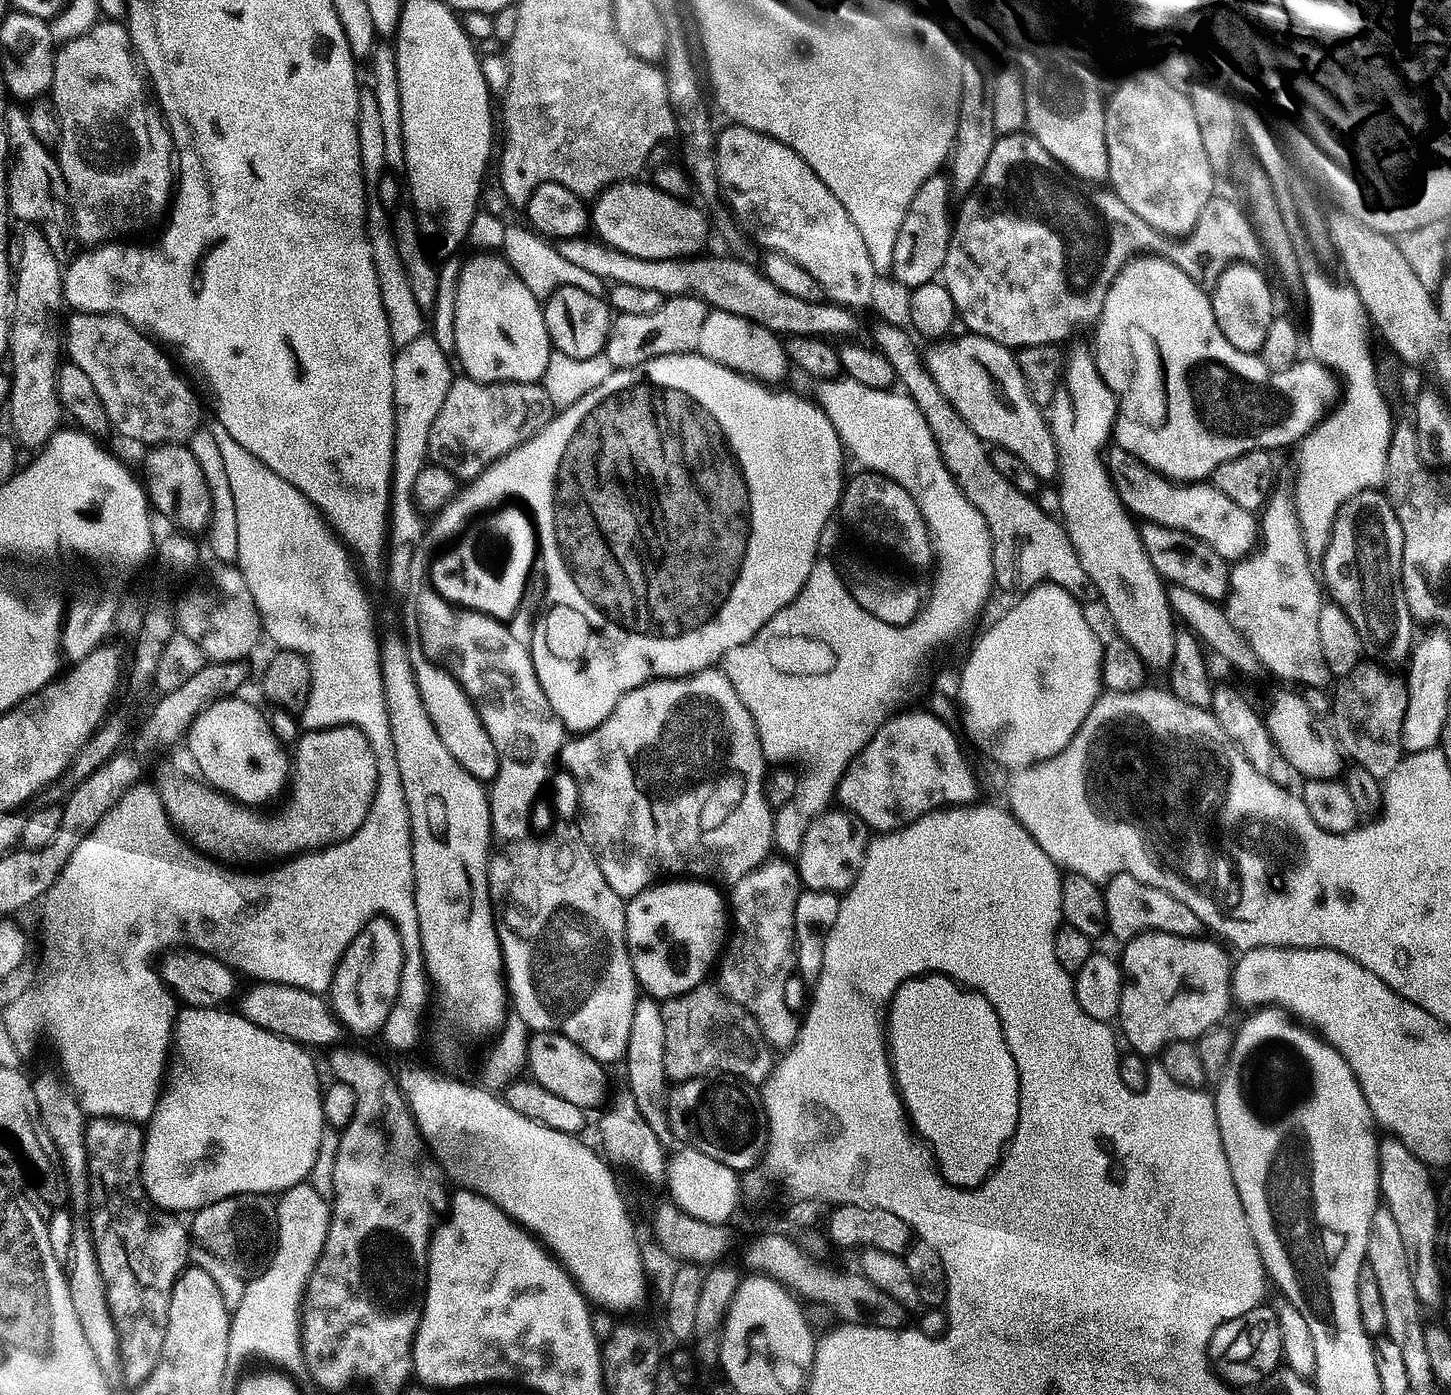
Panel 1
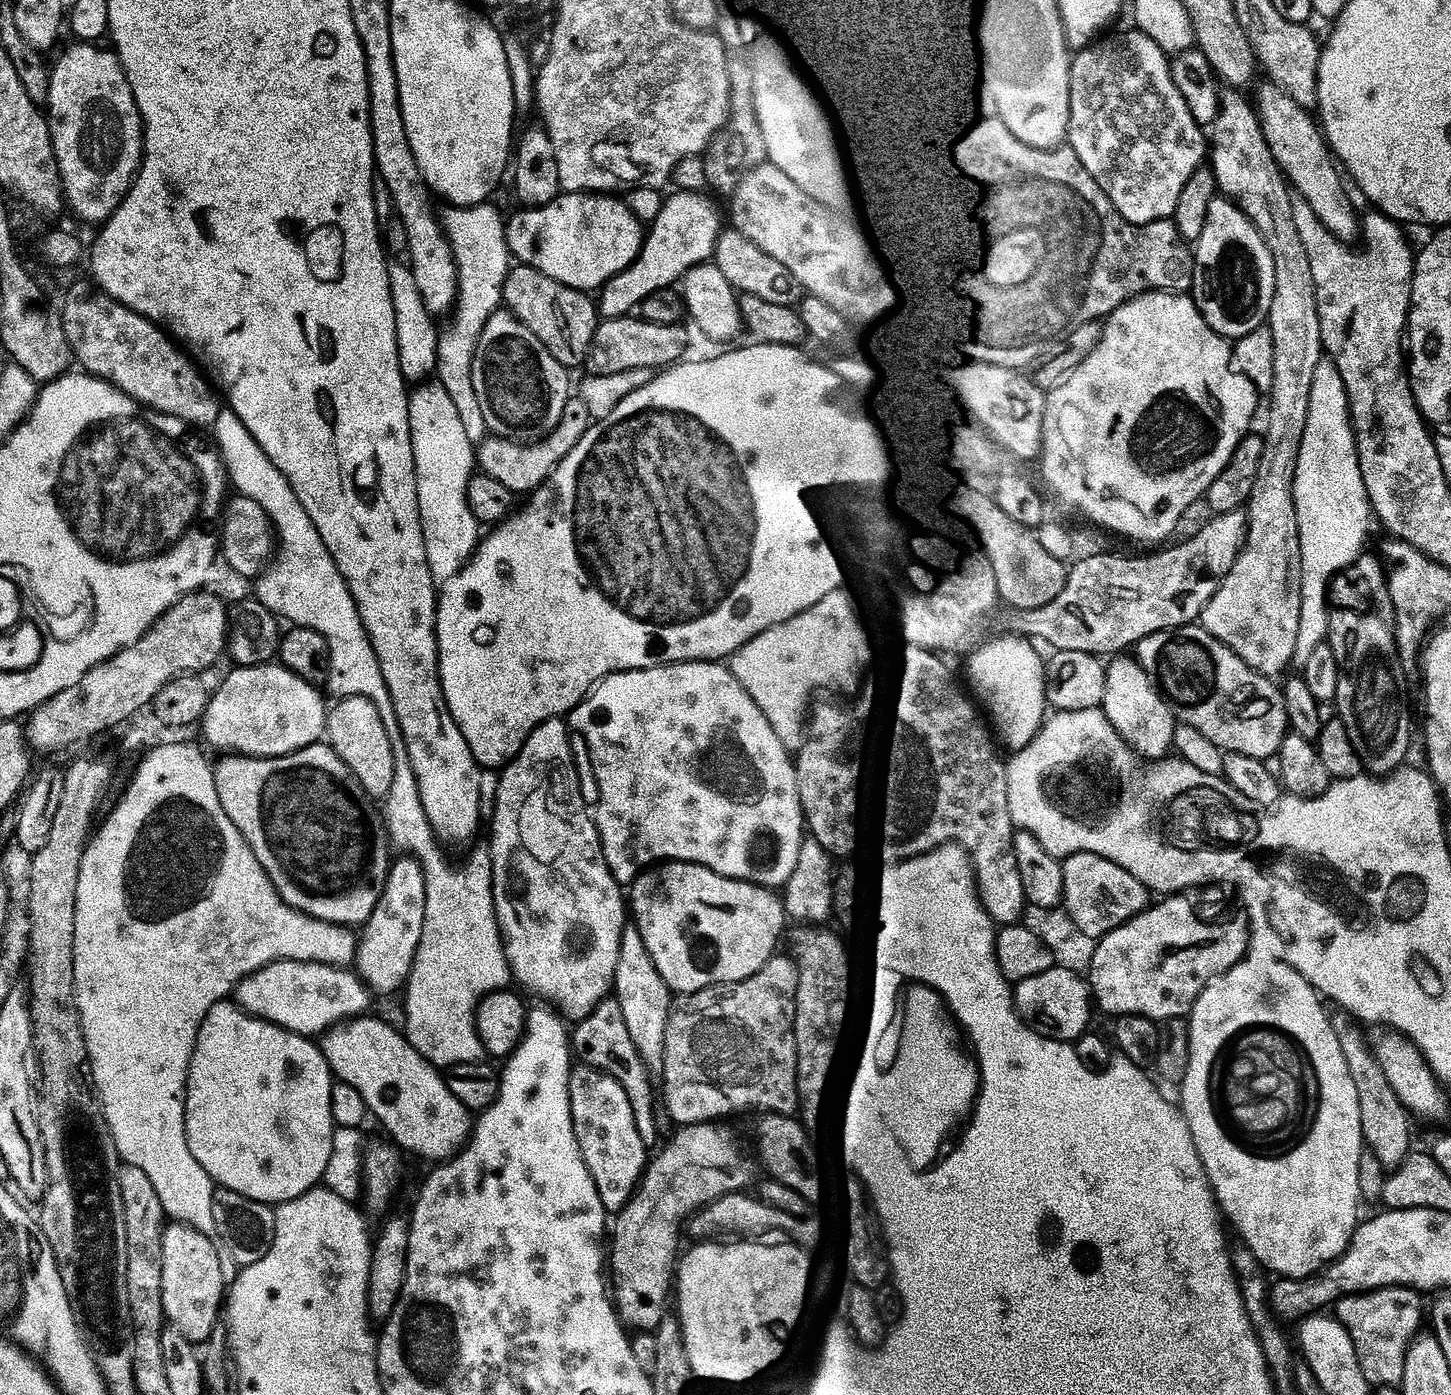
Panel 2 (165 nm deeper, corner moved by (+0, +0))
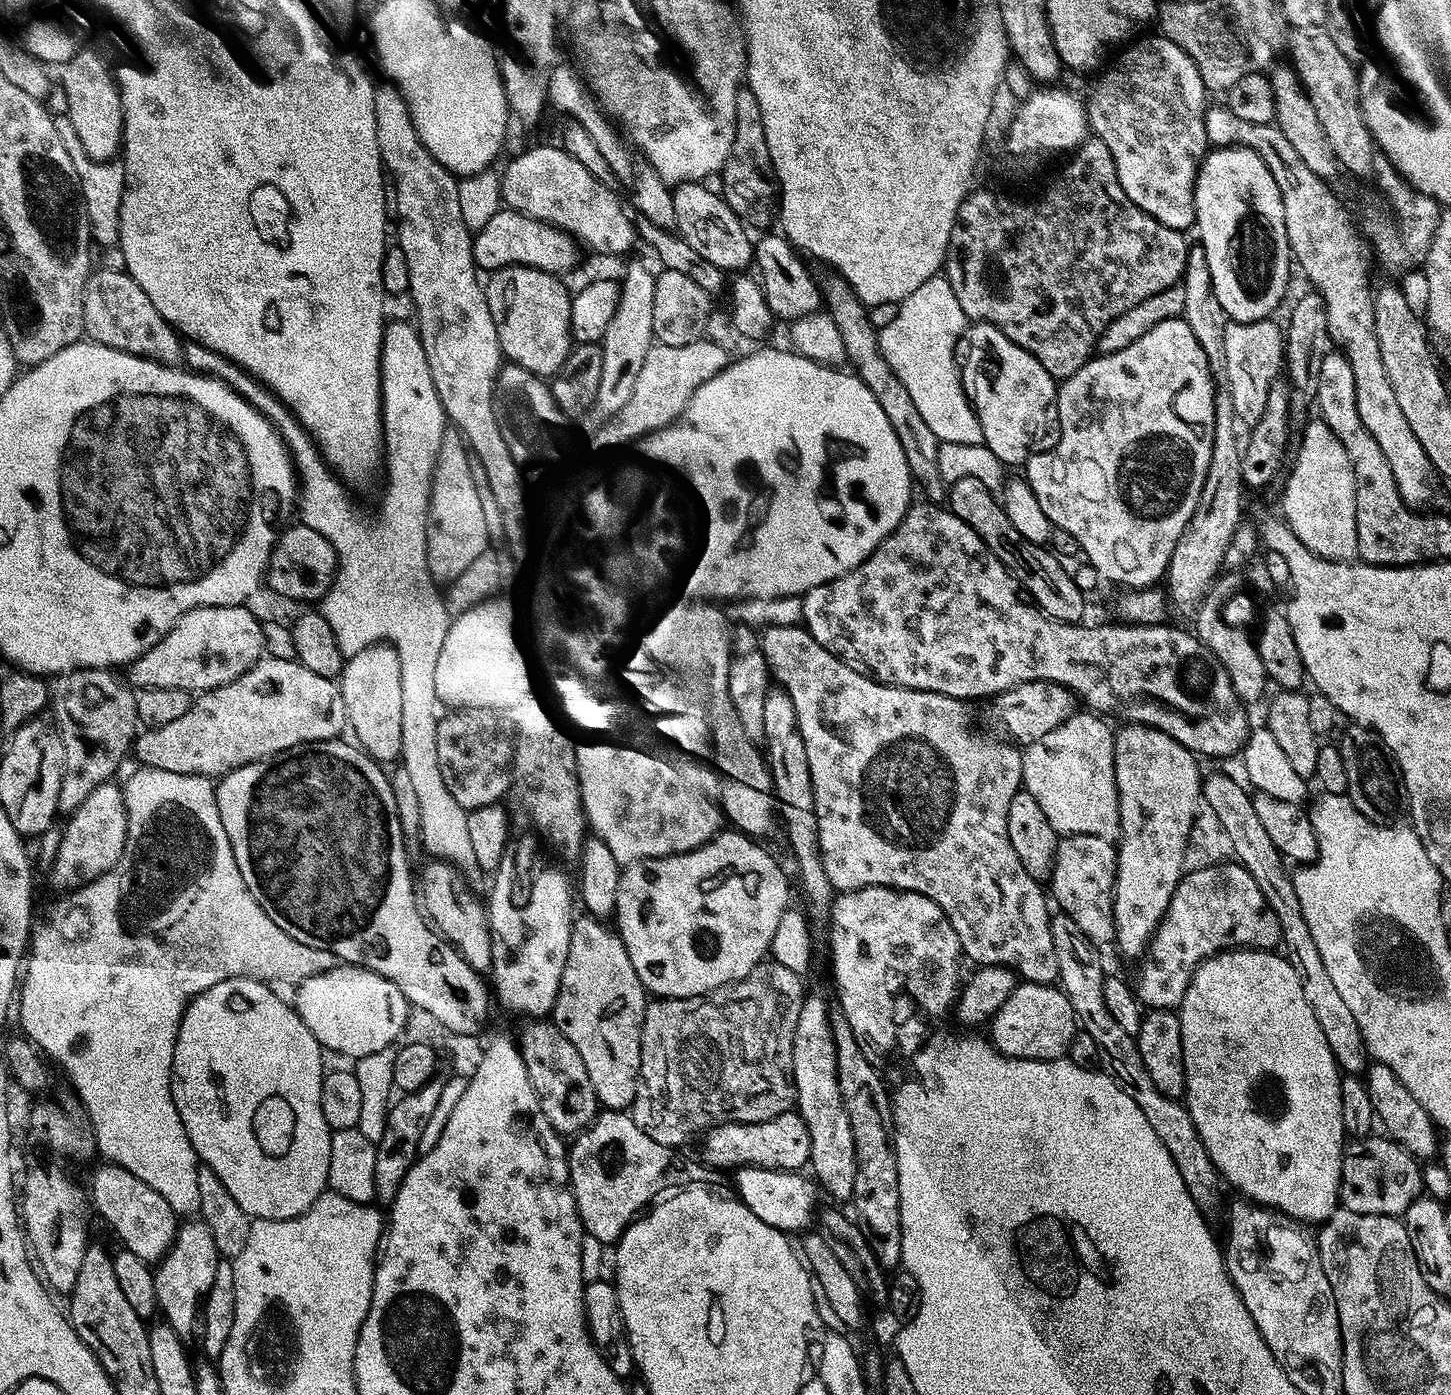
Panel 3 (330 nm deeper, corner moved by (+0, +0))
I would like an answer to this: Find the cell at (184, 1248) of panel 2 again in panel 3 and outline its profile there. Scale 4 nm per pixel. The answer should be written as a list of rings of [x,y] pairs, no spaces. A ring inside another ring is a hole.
[[[104,1166],[104,1169],[92,1180],[90,1200],[94,1205],[95,1211],[97,1208],[108,1219],[109,1226],[120,1235],[121,1242],[138,1259],[145,1260],[146,1263],[152,1264],[151,1266],[156,1266],[172,1251],[172,1245],[176,1243],[178,1235],[178,1217],[176,1211],[172,1209],[170,1202],[166,1202],[166,1198],[162,1198],[162,1194],[158,1194],[158,1190],[146,1186],[146,1182],[142,1182],[137,1176],[127,1172],[126,1169],[115,1166]]]

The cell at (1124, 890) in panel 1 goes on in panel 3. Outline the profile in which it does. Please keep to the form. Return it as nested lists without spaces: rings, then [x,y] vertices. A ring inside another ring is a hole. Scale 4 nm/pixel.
[[[1066,836],[1059,841],[1059,857],[1050,879],[1050,892],[1055,903],[1060,903],[1059,911],[1068,915],[1099,946],[1116,939],[1116,858],[1117,847],[1102,836]]]

